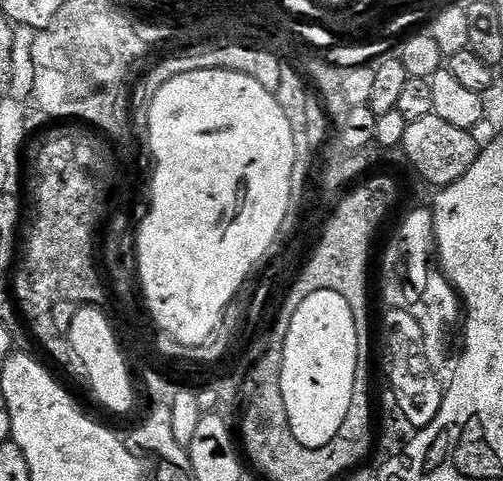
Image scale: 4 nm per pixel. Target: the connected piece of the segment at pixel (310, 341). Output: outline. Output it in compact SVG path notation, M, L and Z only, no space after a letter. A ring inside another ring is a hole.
M316 291L307 297L307 301L298 303L281 352L281 392L287 421L293 426L293 438L298 448L317 451L331 442L339 429L343 429L343 421L347 421L347 413L351 409L359 365L359 333L355 329L355 313L351 313L348 299L338 291Z

